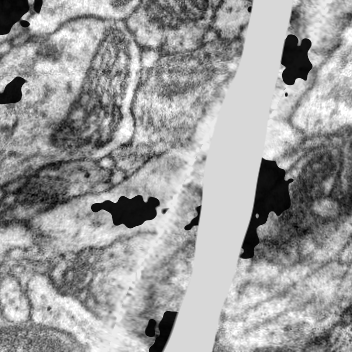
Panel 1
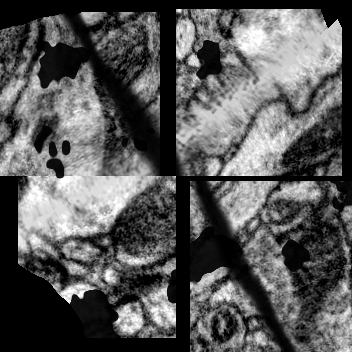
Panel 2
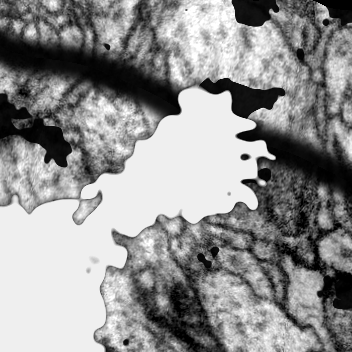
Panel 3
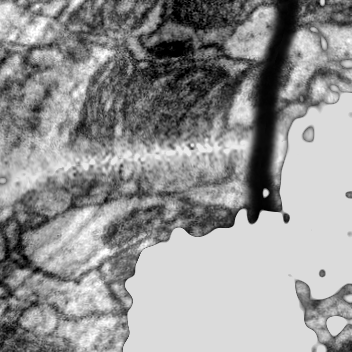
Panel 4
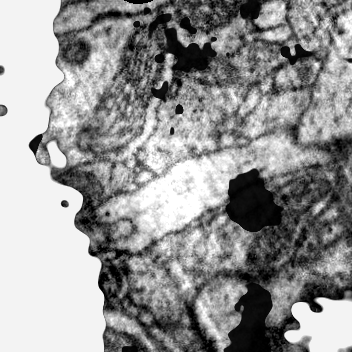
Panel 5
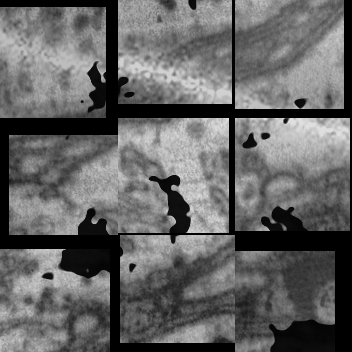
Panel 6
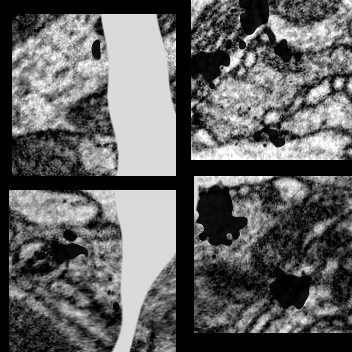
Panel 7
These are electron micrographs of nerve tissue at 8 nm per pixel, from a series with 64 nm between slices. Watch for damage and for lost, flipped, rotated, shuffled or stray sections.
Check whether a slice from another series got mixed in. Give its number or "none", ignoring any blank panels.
6

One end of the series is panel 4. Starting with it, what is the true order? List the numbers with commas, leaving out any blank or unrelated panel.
4, 3, 1, 5, 7, 2

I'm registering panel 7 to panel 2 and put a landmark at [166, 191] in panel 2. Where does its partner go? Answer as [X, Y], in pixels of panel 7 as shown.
[76, 141]

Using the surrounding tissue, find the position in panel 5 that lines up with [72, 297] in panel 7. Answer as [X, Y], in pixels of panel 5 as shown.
[143, 316]

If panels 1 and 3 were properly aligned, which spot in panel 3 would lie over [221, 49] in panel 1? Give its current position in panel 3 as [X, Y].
[316, 244]

